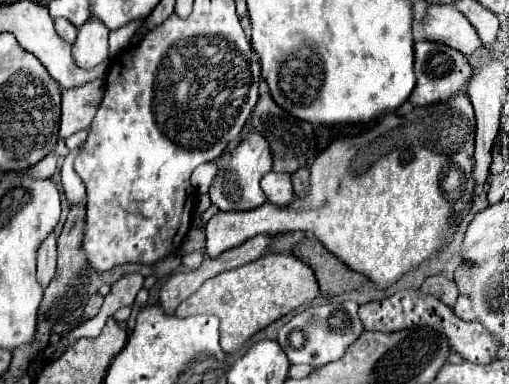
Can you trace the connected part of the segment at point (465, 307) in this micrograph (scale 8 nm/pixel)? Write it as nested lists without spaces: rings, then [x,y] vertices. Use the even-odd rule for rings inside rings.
[[[458,296],[456,306],[454,306],[452,310],[454,310],[454,314],[456,314],[458,318],[462,318],[462,320],[474,320],[474,318],[476,318],[476,316],[474,316],[474,310],[472,310],[472,304],[470,304],[470,298],[468,298],[468,296]]]

